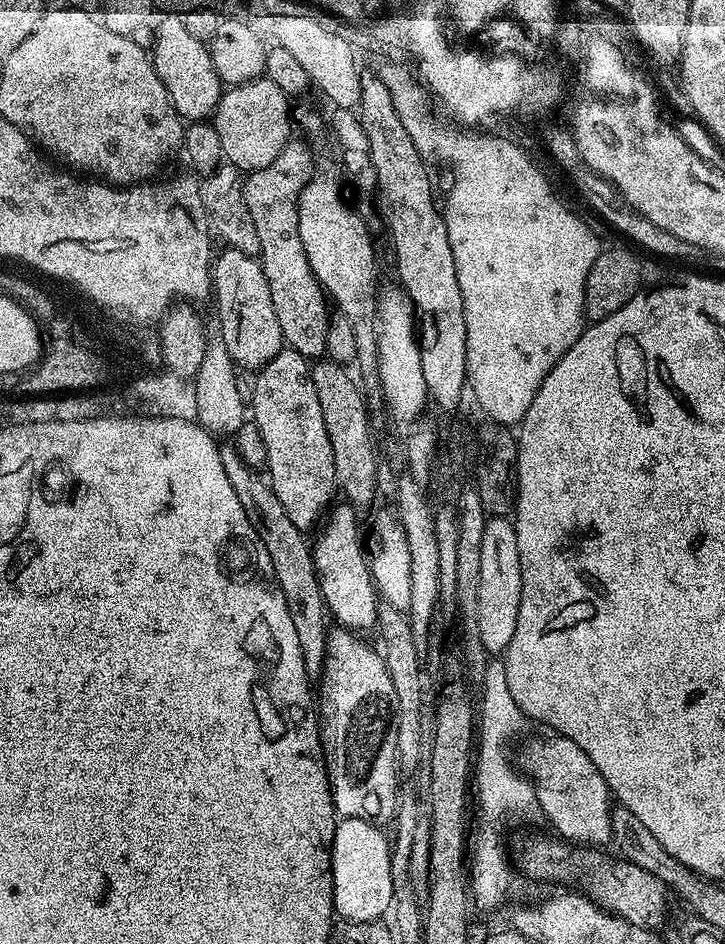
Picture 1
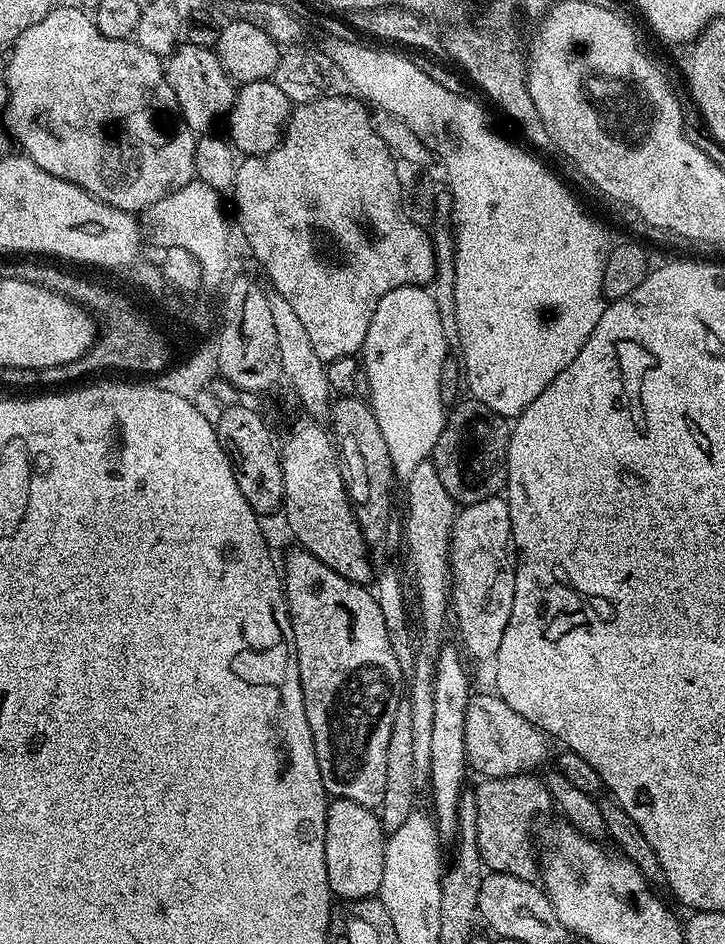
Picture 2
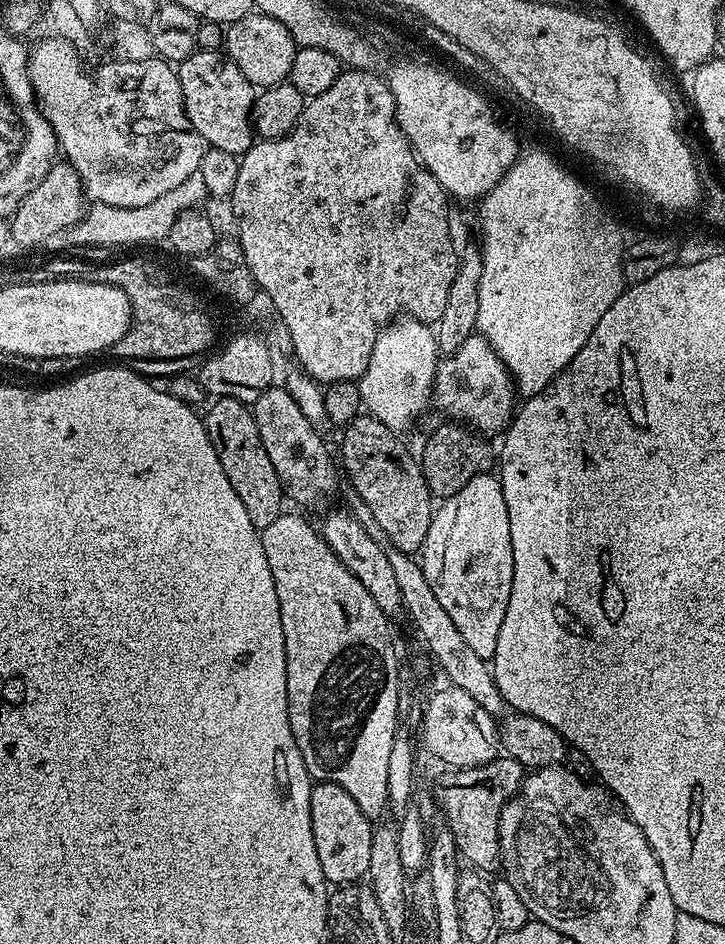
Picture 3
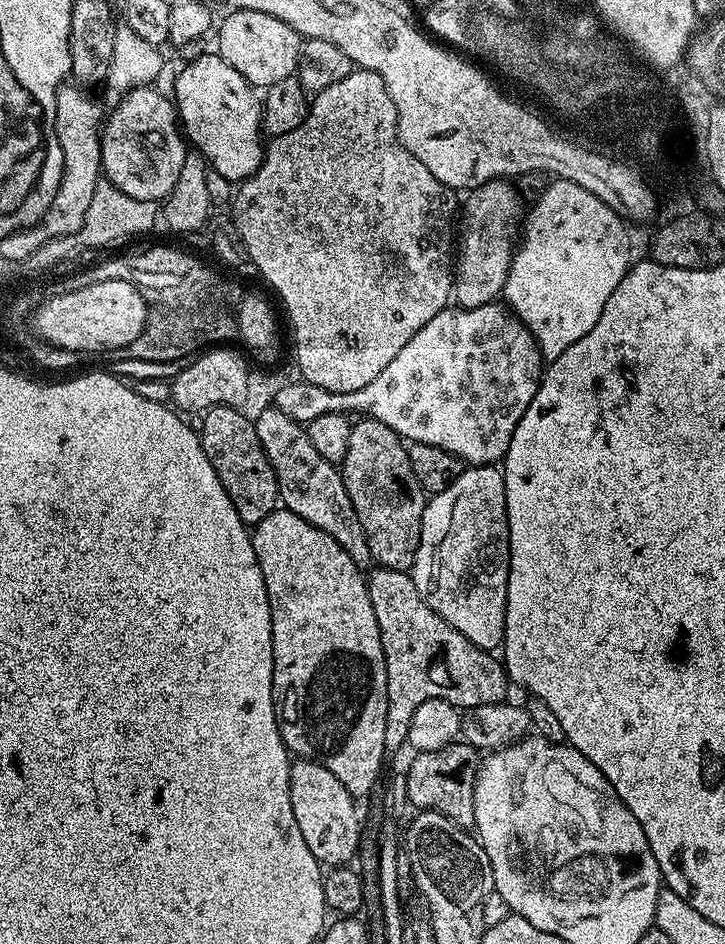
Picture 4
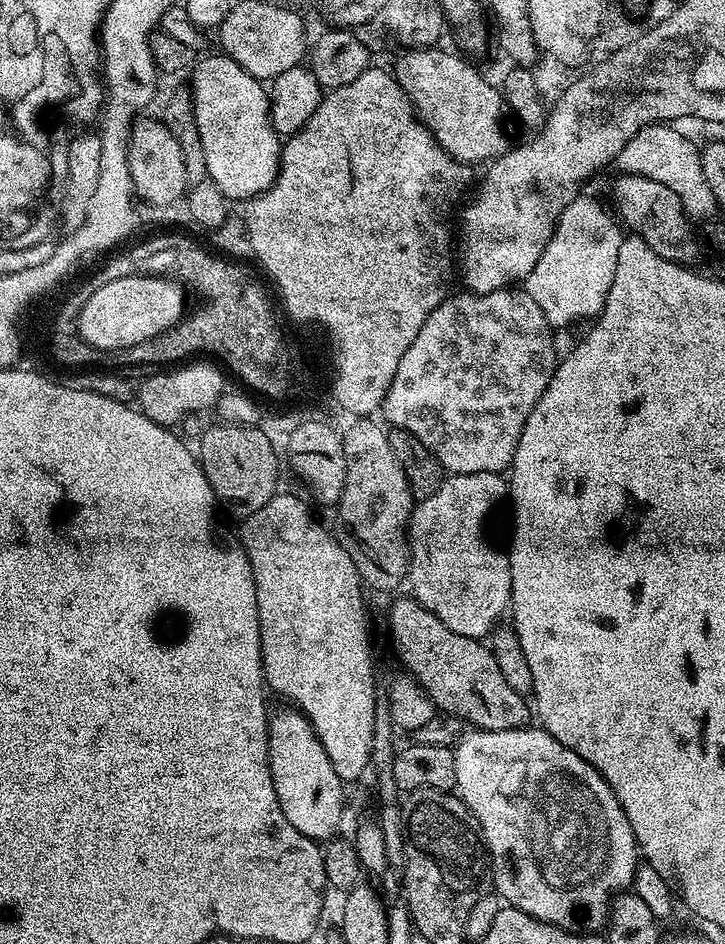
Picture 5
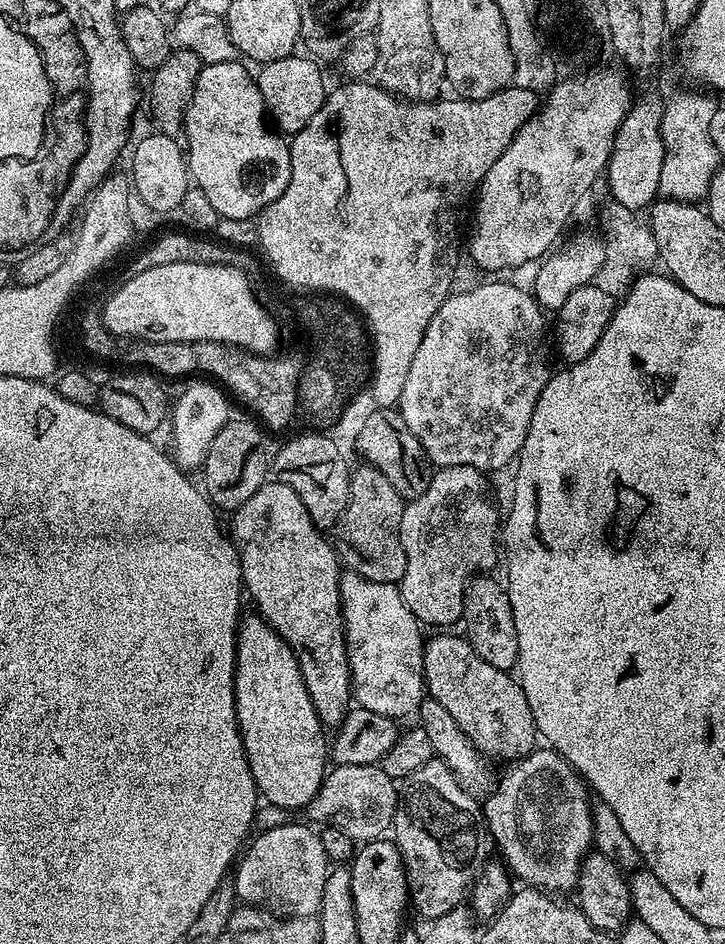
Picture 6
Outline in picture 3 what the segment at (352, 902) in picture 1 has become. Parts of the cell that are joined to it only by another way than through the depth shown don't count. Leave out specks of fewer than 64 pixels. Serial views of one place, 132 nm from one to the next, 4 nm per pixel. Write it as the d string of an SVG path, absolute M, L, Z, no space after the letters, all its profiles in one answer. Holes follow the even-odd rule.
M327 782L313 783L310 822L314 826L314 850L318 850L318 862L322 862L322 874L329 885L363 881L370 866L374 824L366 814L362 814L362 810L358 810L358 802L354 802L342 786Z

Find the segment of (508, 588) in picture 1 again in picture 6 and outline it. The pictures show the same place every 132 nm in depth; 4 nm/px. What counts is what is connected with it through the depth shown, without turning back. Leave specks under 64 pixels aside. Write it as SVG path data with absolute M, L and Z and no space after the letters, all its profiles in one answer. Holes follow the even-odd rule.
M474 466L436 468L430 478L430 486L426 486L426 491L424 491L423 494L418 494L418 498L407 501L404 505L400 537L402 538L402 546L406 550L406 574L400 579L398 587L402 594L402 598L406 602L406 606L416 615L421 625L452 624L455 620L457 623L464 614L464 595L470 581L477 574L491 573L491 568L496 564L496 552L498 556L498 520L496 524L496 504L492 501L492 492L488 489L488 480L489 477L485 475L485 473L479 472Z

